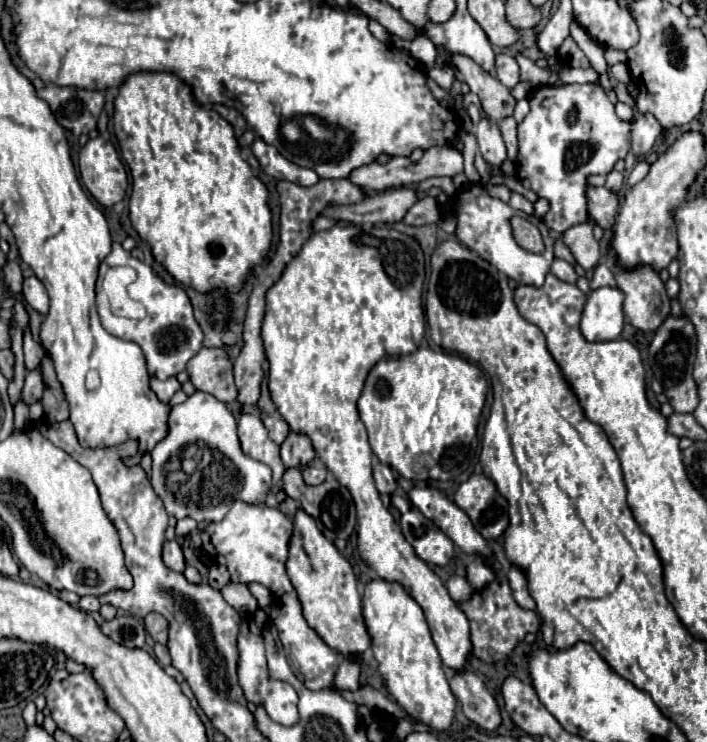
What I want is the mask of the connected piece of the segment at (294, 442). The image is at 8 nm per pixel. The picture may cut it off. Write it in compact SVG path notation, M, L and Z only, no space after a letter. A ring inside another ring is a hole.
M289 432L287 440L281 444L281 458L287 468L291 468L291 466L305 468L315 458L311 440L305 434Z

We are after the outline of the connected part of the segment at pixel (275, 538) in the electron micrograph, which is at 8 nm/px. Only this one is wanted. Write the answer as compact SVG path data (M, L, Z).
M233 504L225 520L213 522L201 532L201 542L203 542L203 550L213 560L225 562L231 580L243 584L259 582L267 586L273 594L283 596L287 592L293 592L293 584L285 570L291 536L293 536L293 522L277 508L269 508L265 504L255 504L255 506Z

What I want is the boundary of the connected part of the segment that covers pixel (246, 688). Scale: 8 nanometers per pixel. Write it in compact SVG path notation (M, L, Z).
M243 618L241 620L239 632L237 632L237 652L239 652L239 660L237 660L237 680L239 680L239 686L243 688L243 694L245 694L247 702L253 702L257 706L263 706L267 710L269 718L273 722L277 722L277 724L283 724L283 726L297 724L299 722L297 692L289 684L285 684L281 680L273 680L269 676L261 628L255 624L253 618Z

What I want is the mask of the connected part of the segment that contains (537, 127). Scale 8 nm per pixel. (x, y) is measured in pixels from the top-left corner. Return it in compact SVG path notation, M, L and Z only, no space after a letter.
M567 84L561 88L541 86L531 94L531 112L519 124L519 172L521 184L541 198L551 202L551 210L543 216L549 230L565 232L573 224L587 220L587 176L609 174L619 158L625 158L633 148L633 140L639 142L637 128L643 128L643 150L637 156L645 156L663 126L650 113L640 114L636 121L624 122L615 114L615 104L607 98L599 84Z

